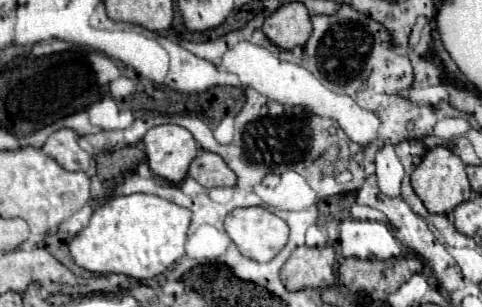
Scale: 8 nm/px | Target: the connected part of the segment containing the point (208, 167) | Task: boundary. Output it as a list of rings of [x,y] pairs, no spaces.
[[[200,151],[198,157],[192,161],[188,177],[198,181],[202,187],[234,187],[236,175],[224,163],[224,159],[216,153]]]

